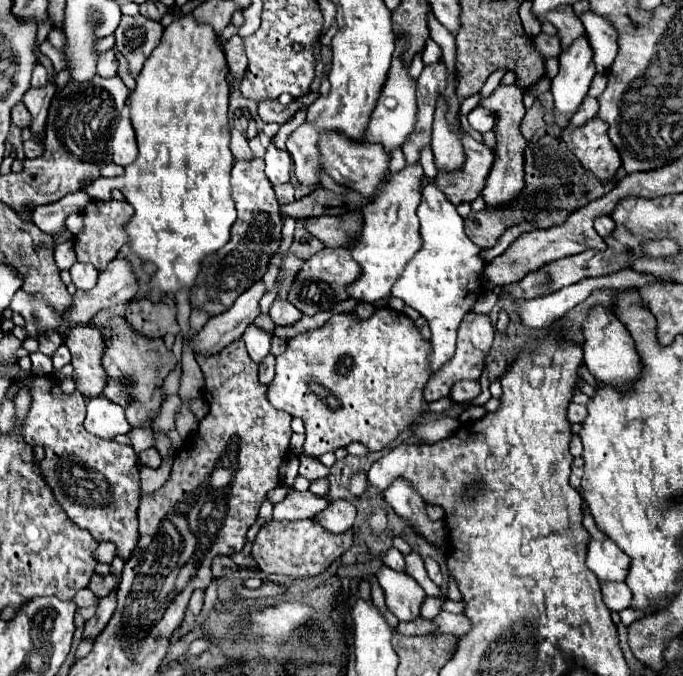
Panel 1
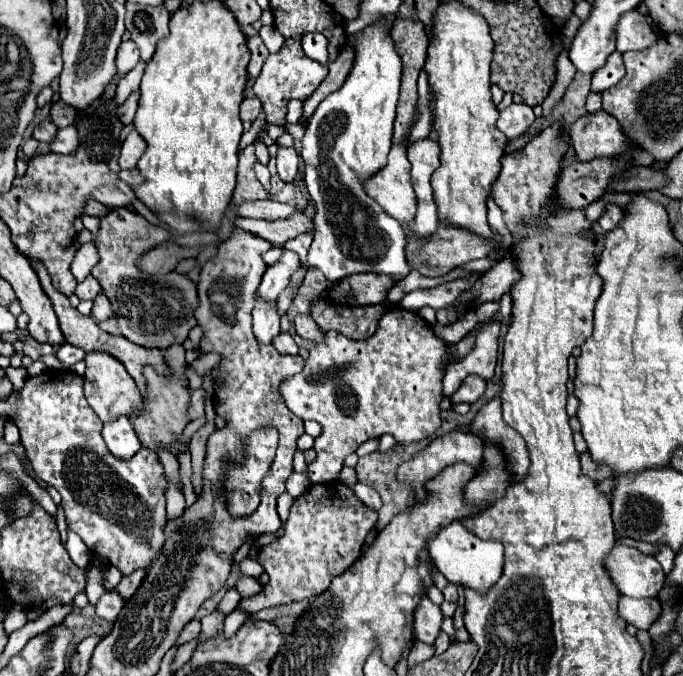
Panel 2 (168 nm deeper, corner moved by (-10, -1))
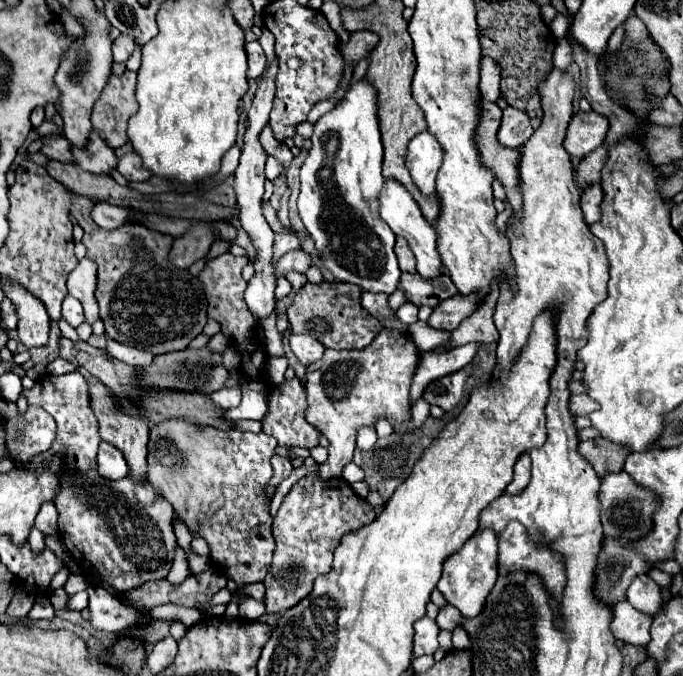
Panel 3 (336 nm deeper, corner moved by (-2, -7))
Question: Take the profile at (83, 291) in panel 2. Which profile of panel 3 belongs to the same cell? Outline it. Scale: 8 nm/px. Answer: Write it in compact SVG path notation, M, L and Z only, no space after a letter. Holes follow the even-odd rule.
M66 295L64 303L62 303L62 317L64 317L72 327L78 327L78 325L84 321L82 303L80 303L76 297Z

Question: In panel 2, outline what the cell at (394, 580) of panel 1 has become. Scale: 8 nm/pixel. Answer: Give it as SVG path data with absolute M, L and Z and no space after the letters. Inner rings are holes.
M424 597L414 615L414 637L422 643L434 645L436 637L440 635L442 619L444 619L444 615L442 615L440 607L434 605L428 597Z

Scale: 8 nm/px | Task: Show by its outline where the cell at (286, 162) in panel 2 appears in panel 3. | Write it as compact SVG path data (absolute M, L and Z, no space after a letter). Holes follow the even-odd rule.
M266 125L266 127L264 127L264 131L260 133L260 143L262 143L262 147L264 147L266 155L276 157L276 159L284 165L284 169L288 169L288 167L290 167L290 163L292 163L294 155L290 153L290 149L288 149L284 143L280 143L280 141L276 141L276 139L272 137L272 131L270 131L270 127L268 127L268 125Z

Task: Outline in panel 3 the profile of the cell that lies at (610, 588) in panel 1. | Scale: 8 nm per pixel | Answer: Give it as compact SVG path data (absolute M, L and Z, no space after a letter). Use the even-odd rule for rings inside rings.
M620 601L614 605L614 621L612 631L624 643L646 645L650 641L652 617L634 609L628 601Z

